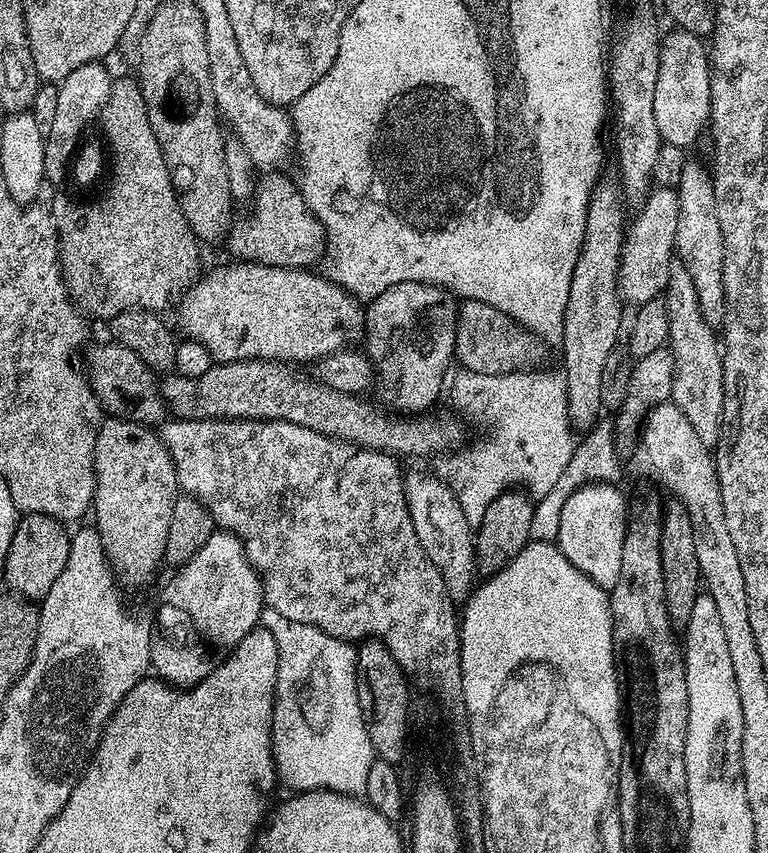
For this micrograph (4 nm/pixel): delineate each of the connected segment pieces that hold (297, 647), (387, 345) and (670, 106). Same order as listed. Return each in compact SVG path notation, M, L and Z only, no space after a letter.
M265 607L260 613L260 624L270 634L274 634L274 642L278 642L278 666L276 667L276 697L272 707L272 757L276 763L276 775L279 783L284 784L293 793L298 792L337 792L343 796L364 796L366 790L366 777L370 774L372 761L377 759L376 751L372 749L370 734L366 734L366 722L362 718L362 710L358 702L358 686L356 685L356 648L349 641L339 640L322 630L318 630L309 624L302 622L290 622L282 618L282 614L275 612L273 608Z
M398 282L382 290L382 294L378 294L367 305L362 344L365 344L363 347L366 349L366 355L374 365L378 388L380 384L380 396L385 400L383 403L393 413L423 414L435 405L432 403L439 398L440 391L443 388L445 391L444 375L447 374L448 367L454 364L457 315L457 297L447 288L426 282Z
M672 30L663 37L660 45L660 65L658 66L658 86L654 86L654 118L658 121L658 134L665 145L688 148L700 135L705 135L712 114L711 102L712 61L709 49L701 37L692 32Z

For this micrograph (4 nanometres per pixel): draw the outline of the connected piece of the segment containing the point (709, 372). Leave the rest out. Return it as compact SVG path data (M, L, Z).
M683 266L673 267L668 279L666 303L670 318L667 347L672 349L676 359L676 377L672 383L670 400L696 425L702 442L712 450L720 443L720 433L724 427L722 344L717 329L708 324L704 317L698 290L694 288L690 274Z

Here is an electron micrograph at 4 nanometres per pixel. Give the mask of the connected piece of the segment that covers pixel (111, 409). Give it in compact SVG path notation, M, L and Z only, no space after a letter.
M115 342L107 343L96 344L92 349L87 349L86 375L100 400L101 409L112 418L133 420L149 426L163 424L169 411L160 393L157 373L148 368L146 362L142 362L142 358L134 354L134 350L126 350L126 346Z

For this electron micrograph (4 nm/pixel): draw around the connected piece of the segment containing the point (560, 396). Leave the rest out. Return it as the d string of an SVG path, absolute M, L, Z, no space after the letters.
M467 370L457 371L456 381L451 381L450 392L452 388L452 404L451 407L455 409L457 413L465 421L471 422L473 420L476 424L481 424L482 427L488 431L488 436L484 436L481 440L476 440L469 443L467 446L445 455L437 468L434 468L435 475L439 476L444 483L452 487L452 491L459 494L462 497L462 503L464 506L464 513L466 518L472 525L478 526L482 522L482 514L486 514L486 506L490 506L490 502L494 502L499 495L507 492L509 489L515 489L517 486L523 486L533 497L541 498L542 496L549 494L550 490L554 487L554 482L557 482L561 477L563 470L566 468L566 464L570 462L571 455L574 454L576 445L578 443L577 437L572 437L574 433L574 421L568 410L568 388L564 385L563 375L557 374L556 376L552 372L532 372L533 370L521 370L518 372L507 372L501 376L495 376L494 374L478 374L477 372L469 372Z

